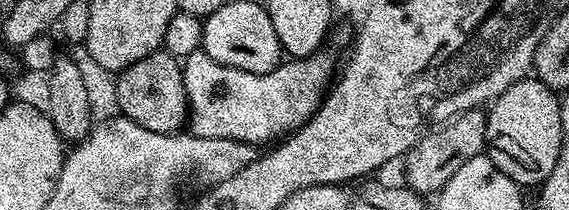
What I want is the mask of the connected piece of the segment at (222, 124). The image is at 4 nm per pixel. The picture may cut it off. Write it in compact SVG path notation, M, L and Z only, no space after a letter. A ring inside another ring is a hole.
M203 49L195 51L182 61L188 98L187 126L191 134L198 137L233 139L253 145L271 144L307 123L320 108L333 82L335 67L328 49L307 55L305 59L281 62L279 67L265 75L223 67Z

